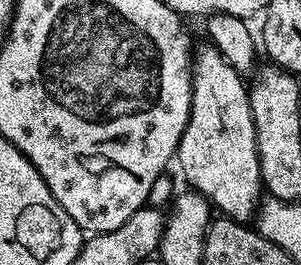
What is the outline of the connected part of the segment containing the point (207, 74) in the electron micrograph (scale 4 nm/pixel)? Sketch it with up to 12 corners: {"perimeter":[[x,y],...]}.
{"perimeter":[[196,46],[176,164],[218,214],[263,197],[249,90]]}

